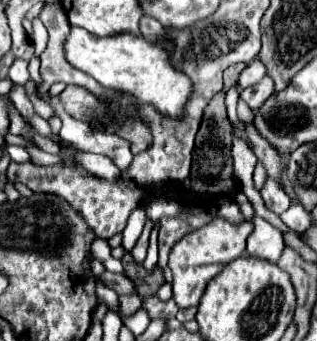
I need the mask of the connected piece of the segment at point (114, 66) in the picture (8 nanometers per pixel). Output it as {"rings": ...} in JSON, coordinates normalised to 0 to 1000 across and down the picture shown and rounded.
{"rings":[[[233,79],[202,114],[202,161],[227,196],[278,214],[322,255],[360,267],[410,267],[435,296],[473,302],[498,326],[536,343],[574,337],[580,308],[606,273],[599,232],[536,191],[530,155],[479,132],[454,109],[423,109],[423,103],[297,109],[278,91]]]}

